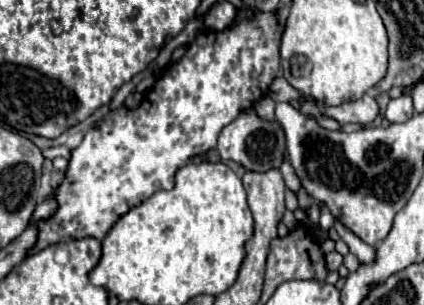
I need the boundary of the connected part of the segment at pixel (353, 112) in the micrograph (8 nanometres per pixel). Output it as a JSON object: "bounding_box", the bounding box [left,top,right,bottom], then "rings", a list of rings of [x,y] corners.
{"bounding_box":[323,93,379,123],"rings":[[[365,93],[359,101],[345,103],[339,107],[323,107],[323,113],[331,119],[337,119],[339,123],[373,123],[379,117],[379,103],[373,93]]]}

